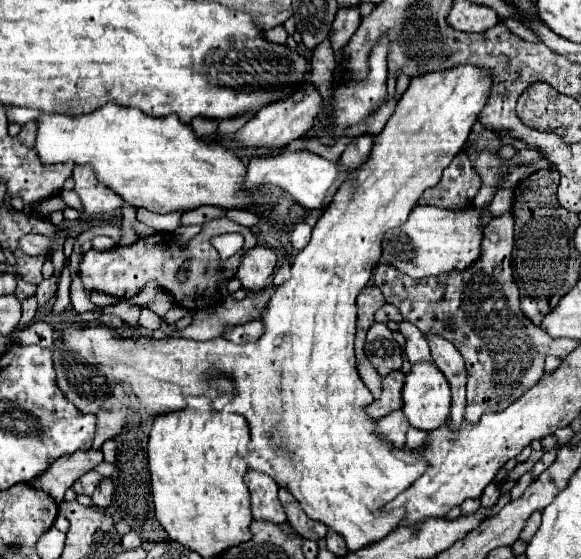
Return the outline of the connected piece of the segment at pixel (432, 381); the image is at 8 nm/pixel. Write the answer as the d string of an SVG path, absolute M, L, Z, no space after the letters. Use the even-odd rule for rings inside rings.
M419 362L413 364L411 372L405 376L405 388L403 388L403 412L409 420L409 424L417 430L431 432L433 428L441 428L445 420L449 420L449 408L451 408L451 390L445 380L445 376L435 368L431 362Z

